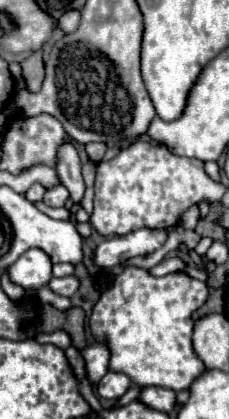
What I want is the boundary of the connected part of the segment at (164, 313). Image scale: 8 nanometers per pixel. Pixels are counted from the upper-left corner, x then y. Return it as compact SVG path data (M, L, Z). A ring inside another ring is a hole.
M128 266L122 274L118 274L112 282L112 286L100 296L98 304L94 306L94 312L90 316L90 330L96 340L106 340L108 348L112 352L110 356L110 370L122 372L130 376L130 380L144 388L144 386L160 386L174 392L190 388L192 380L200 376L206 368L202 360L196 356L192 348L192 312L200 308L208 298L206 282L194 280L184 272L174 272L162 278L154 278L144 268Z

